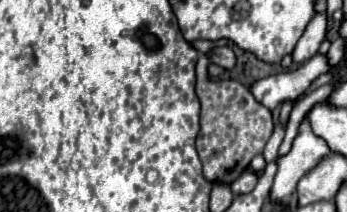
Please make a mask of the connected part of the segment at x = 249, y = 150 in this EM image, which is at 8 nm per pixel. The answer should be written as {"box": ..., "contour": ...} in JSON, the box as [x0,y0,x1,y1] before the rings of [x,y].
{"box":[196,61,274,183],"contour":[[[198,61],[196,77],[198,77],[196,95],[198,95],[200,105],[202,105],[202,109],[200,109],[200,135],[196,139],[196,149],[198,149],[200,161],[204,165],[204,177],[210,183],[232,183],[250,165],[252,157],[262,153],[266,141],[270,139],[272,129],[274,129],[272,113],[264,105],[258,105],[258,101],[254,101],[254,97],[250,97],[250,91],[242,83],[232,81],[232,79],[210,79],[206,65],[200,67],[200,61]]]}

